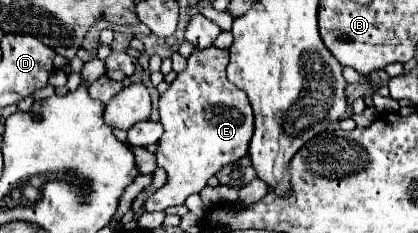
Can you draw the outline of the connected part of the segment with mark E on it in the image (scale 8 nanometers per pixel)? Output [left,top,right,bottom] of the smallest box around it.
[145,48,253,210]

